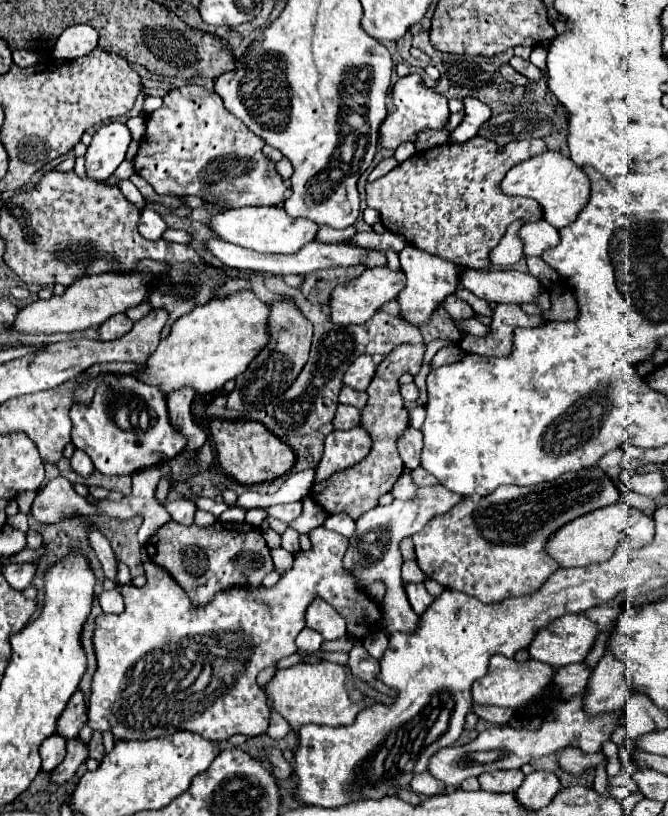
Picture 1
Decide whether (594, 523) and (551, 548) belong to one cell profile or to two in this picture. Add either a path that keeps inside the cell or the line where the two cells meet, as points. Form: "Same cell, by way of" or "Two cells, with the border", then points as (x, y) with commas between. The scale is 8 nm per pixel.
Same cell, by way of (574, 543)

